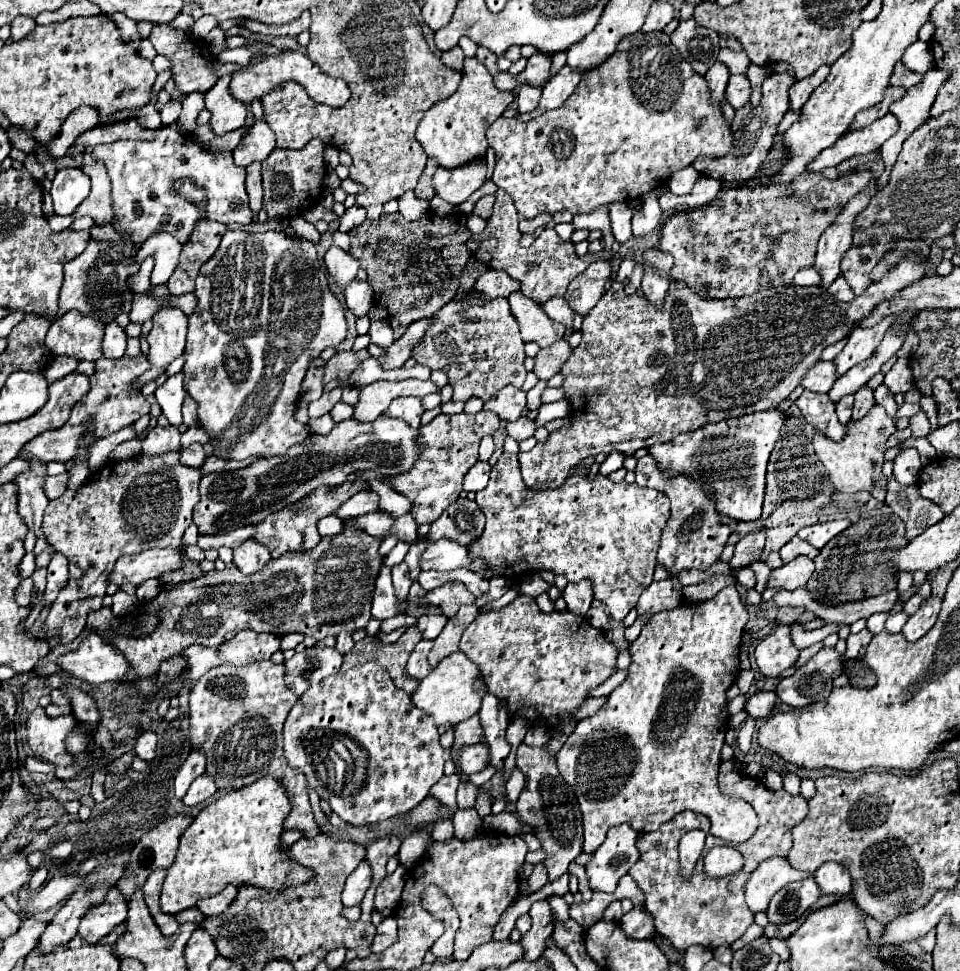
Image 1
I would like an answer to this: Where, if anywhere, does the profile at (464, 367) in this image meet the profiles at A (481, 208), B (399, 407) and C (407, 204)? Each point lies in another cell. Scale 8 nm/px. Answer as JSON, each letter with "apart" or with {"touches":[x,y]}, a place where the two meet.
{"A":"apart","B":"apart","C":"apart"}

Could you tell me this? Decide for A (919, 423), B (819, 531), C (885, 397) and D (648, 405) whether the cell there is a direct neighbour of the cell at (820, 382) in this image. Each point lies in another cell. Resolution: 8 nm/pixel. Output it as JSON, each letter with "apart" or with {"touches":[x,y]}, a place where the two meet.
{"A":"apart","B":"apart","C":"apart","D":{"touches":[808,370]}}

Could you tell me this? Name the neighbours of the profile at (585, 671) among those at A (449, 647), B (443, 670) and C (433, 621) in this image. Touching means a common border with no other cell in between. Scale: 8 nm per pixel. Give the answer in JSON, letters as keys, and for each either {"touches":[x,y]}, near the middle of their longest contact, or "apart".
{"A":{"touches":[464,631]},"B":{"touches":[471,660]},"C":"apart"}

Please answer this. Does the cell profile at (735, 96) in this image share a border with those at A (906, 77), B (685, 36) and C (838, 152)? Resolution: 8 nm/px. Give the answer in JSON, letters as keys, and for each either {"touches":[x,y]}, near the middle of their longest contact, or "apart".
{"A":"apart","B":"apart","C":"apart"}

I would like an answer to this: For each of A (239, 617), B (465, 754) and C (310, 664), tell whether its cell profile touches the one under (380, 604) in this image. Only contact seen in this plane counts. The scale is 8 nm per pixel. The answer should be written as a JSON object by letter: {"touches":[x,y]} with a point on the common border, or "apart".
{"A":{"touches":[374,590]},"B":"apart","C":"apart"}

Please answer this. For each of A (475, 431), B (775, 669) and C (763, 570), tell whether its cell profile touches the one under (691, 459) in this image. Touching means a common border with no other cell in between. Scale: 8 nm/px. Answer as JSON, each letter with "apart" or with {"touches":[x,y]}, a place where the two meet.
{"A":"apart","B":"apart","C":"apart"}

